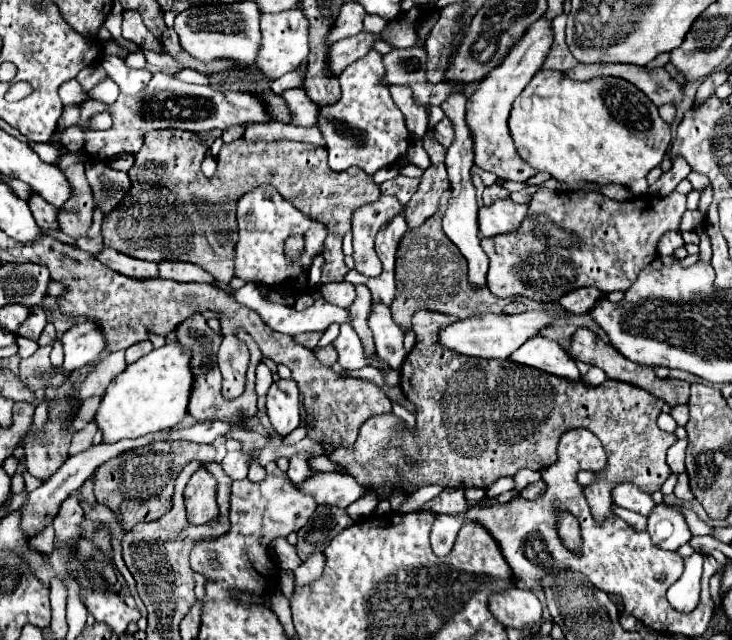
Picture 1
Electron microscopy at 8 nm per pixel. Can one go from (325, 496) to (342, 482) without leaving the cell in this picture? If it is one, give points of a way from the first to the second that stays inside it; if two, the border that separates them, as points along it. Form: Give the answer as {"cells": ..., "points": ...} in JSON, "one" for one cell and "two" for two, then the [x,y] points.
{"cells":"one","points":[[326,489]]}

